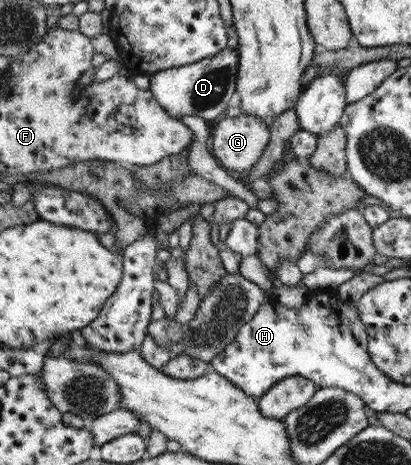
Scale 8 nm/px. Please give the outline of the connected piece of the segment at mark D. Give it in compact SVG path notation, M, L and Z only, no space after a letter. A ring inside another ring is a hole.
M225 47L218 54L194 64L155 71L149 76L147 89L168 116L175 119L180 116L198 116L208 124L212 124L215 117L235 98L236 71L238 71L236 67L238 67L236 48Z

